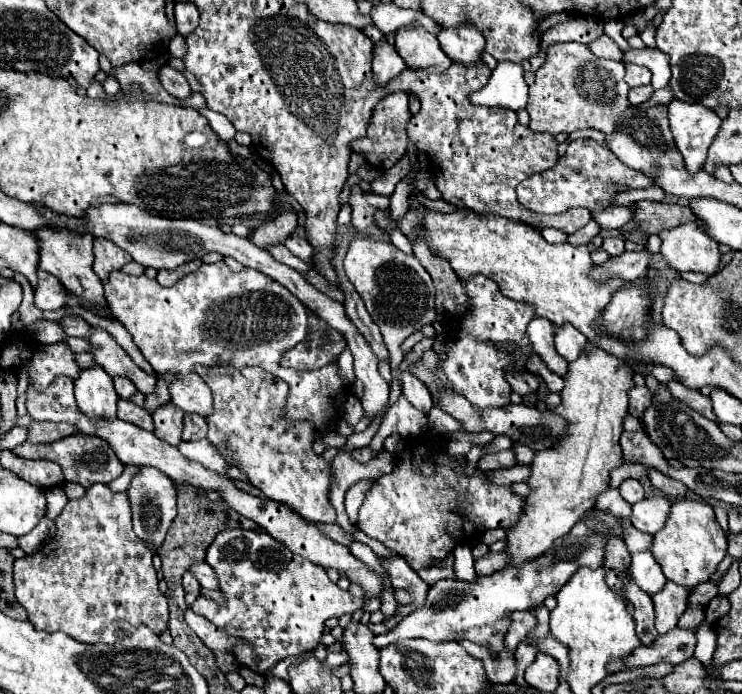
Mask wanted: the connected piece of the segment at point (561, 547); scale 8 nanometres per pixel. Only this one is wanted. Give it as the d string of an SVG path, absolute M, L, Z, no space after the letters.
M578 521L566 537L554 541L554 545L542 553L540 557L526 561L518 567L508 565L492 575L480 575L476 581L458 581L458 579L442 579L430 587L426 605L418 609L418 613L410 613L400 621L396 629L384 635L376 635L374 645L378 649L402 641L424 637L428 641L458 641L470 639L480 645L494 645L494 649L502 649L504 635L510 627L510 613L532 609L544 603L546 597L556 595L562 585L574 575L574 571L582 565L596 569L604 561L604 537L590 533L582 521Z

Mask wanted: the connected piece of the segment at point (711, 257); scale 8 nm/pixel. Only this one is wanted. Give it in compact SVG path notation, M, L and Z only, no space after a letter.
M682 223L678 227L662 229L658 235L662 239L660 253L664 255L666 263L678 273L716 273L716 267L720 263L718 243L710 239L698 225Z

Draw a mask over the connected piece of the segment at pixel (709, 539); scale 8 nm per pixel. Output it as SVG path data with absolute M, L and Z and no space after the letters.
M676 499L670 507L664 529L654 535L650 551L660 563L666 579L692 589L694 585L708 581L720 561L726 557L726 533L720 529L710 505L690 499Z

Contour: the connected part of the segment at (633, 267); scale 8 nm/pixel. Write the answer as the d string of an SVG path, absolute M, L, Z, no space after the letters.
M648 249L638 251L638 253L628 253L624 251L618 257L612 257L608 263L596 267L592 271L592 277L596 281L604 281L608 277L622 277L626 281L634 281L634 279L642 279L650 273L652 267L652 253Z

